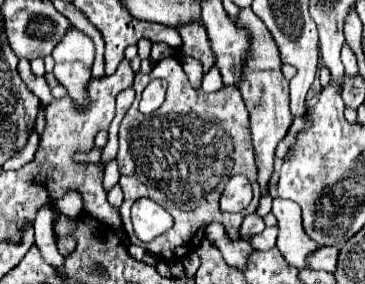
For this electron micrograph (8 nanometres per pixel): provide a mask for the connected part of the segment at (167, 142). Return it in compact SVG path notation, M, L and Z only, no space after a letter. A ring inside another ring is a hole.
M168 57L154 65L150 75L134 79L136 101L120 123L118 131L118 167L120 167L120 187L124 191L122 203L122 223L130 243L144 247L148 253L164 257L166 261L182 259L200 241L192 241L196 235L204 233L206 225L220 221L226 225L230 237L238 237L238 227L246 215L244 212L228 213L220 211L218 199L232 175L246 175L249 179L253 198L249 205L249 214L257 209L260 200L260 187L257 181L257 167L251 140L248 111L242 101L242 95L236 87L224 87L218 93L206 93L194 89L182 71L178 59ZM152 79L166 79L168 93L160 109L150 115L138 111L138 97L142 89ZM148 197L154 203L168 209L174 219L174 227L162 233L156 241L142 243L136 241L130 221L130 207L136 199ZM170 251L170 255L166 255Z

